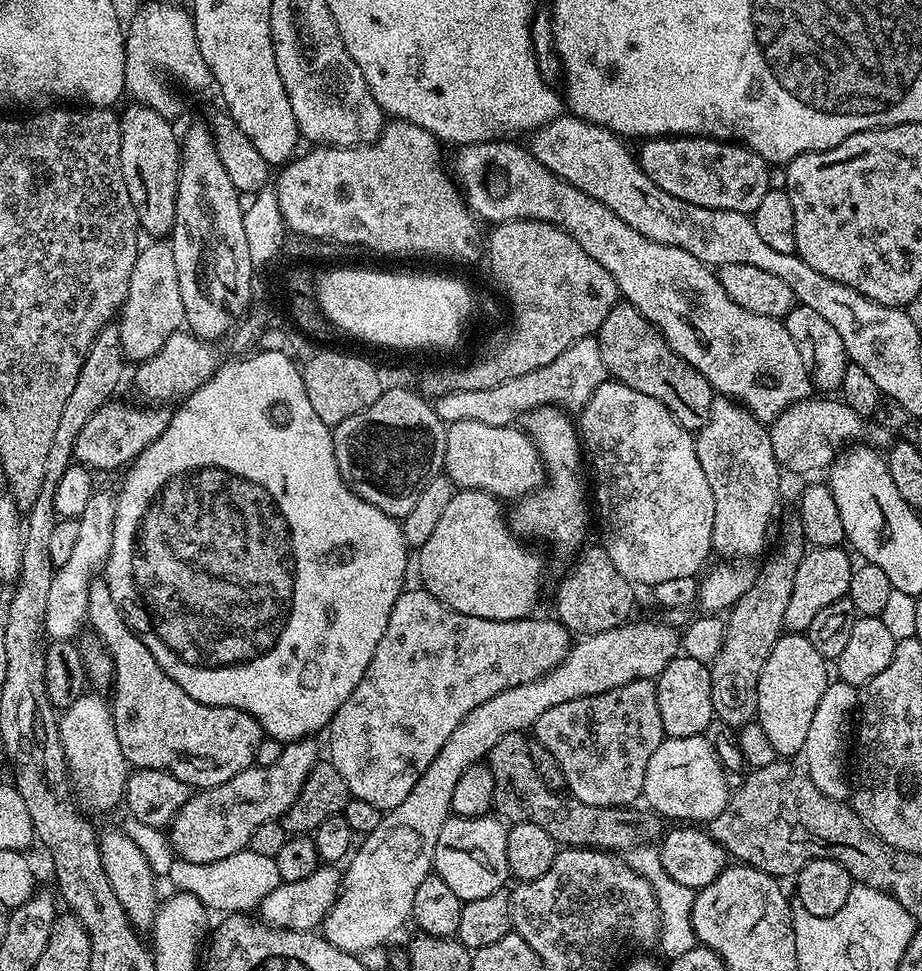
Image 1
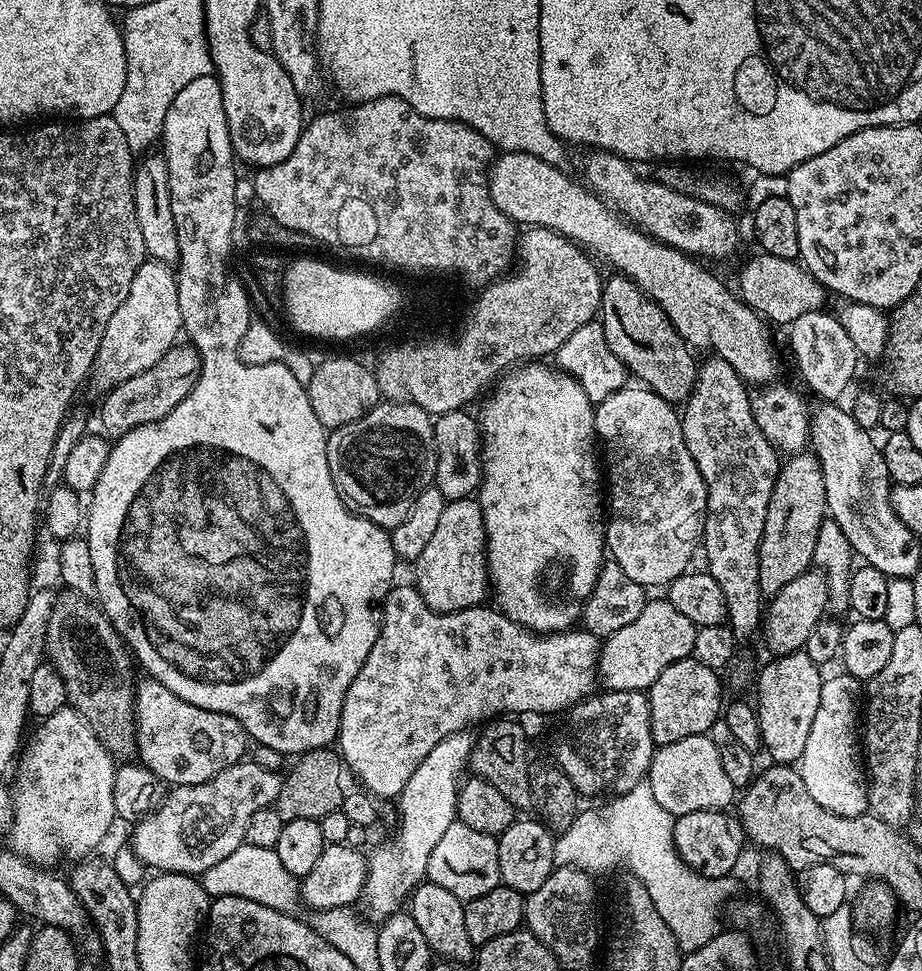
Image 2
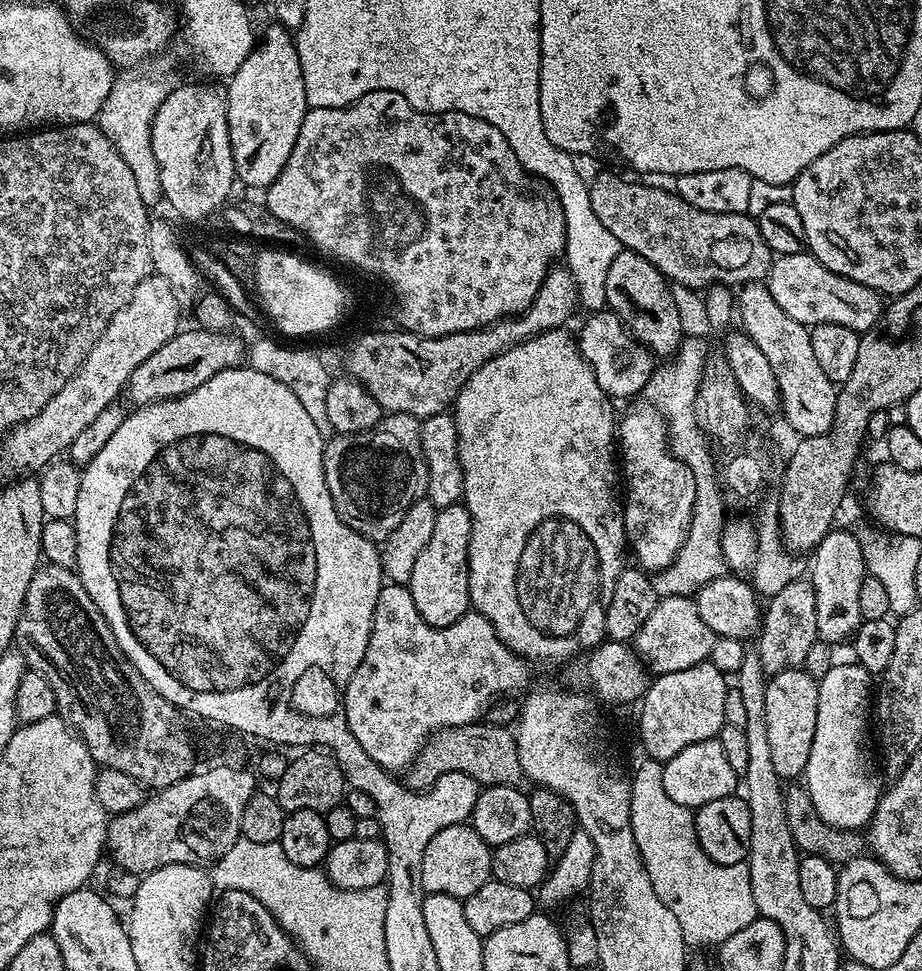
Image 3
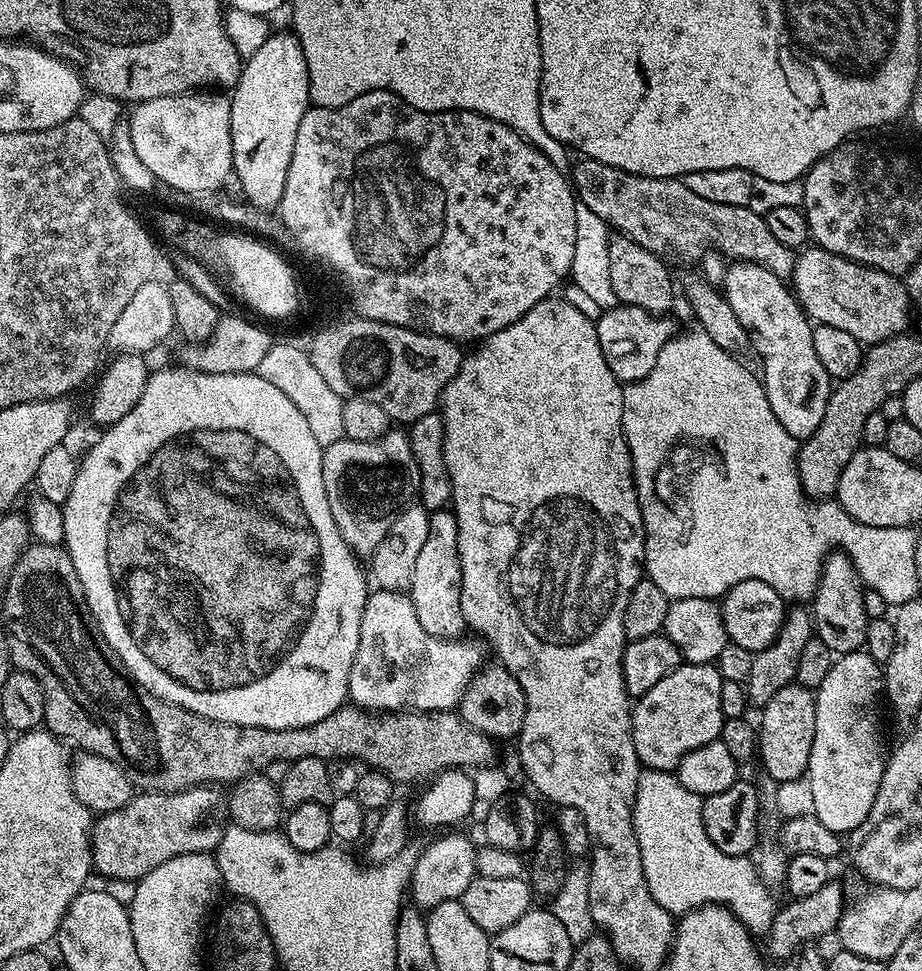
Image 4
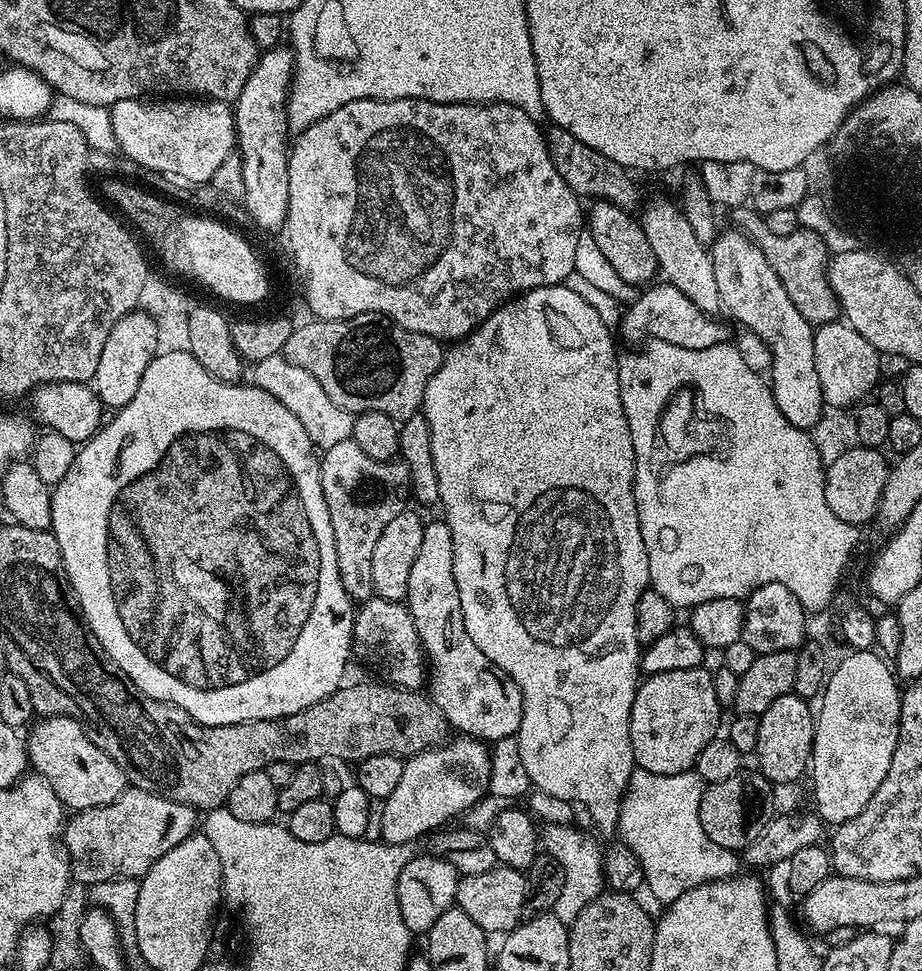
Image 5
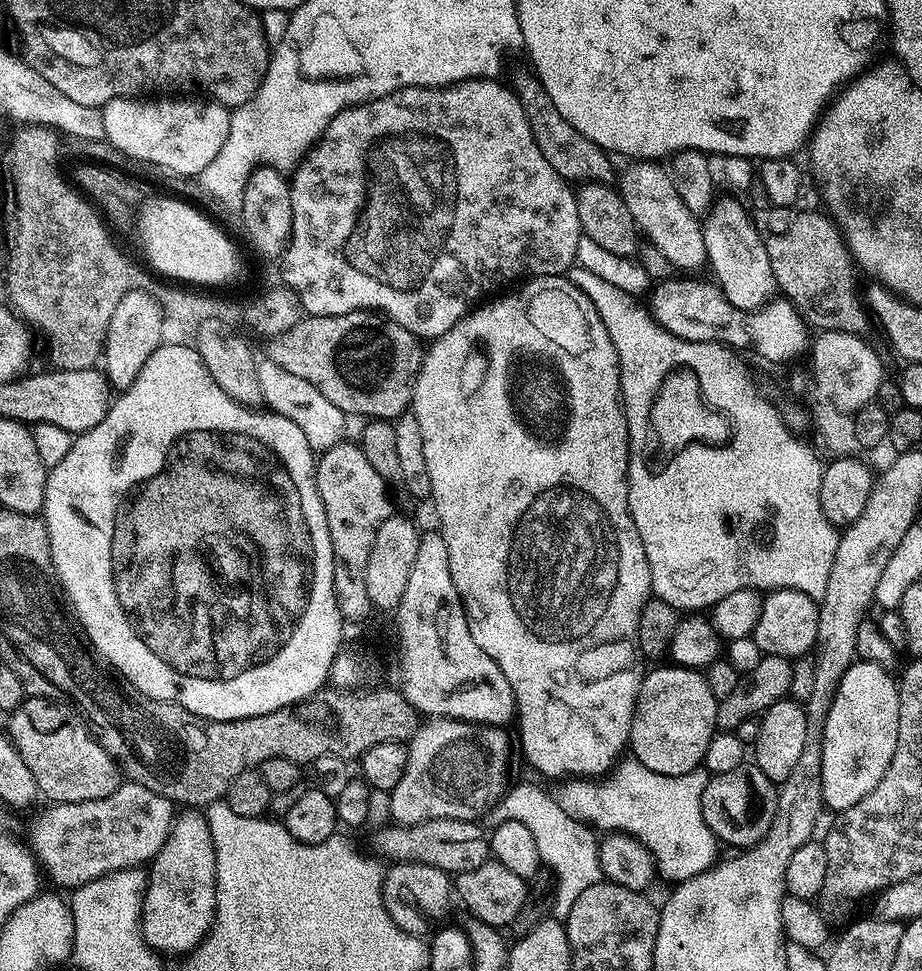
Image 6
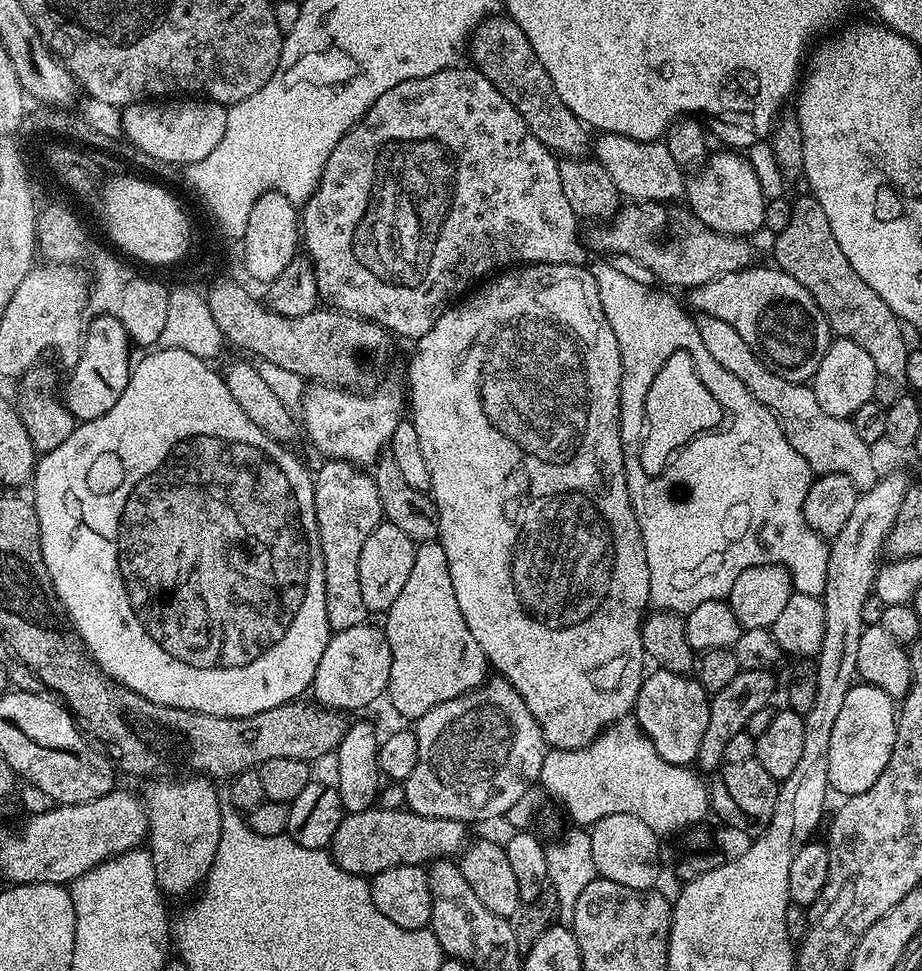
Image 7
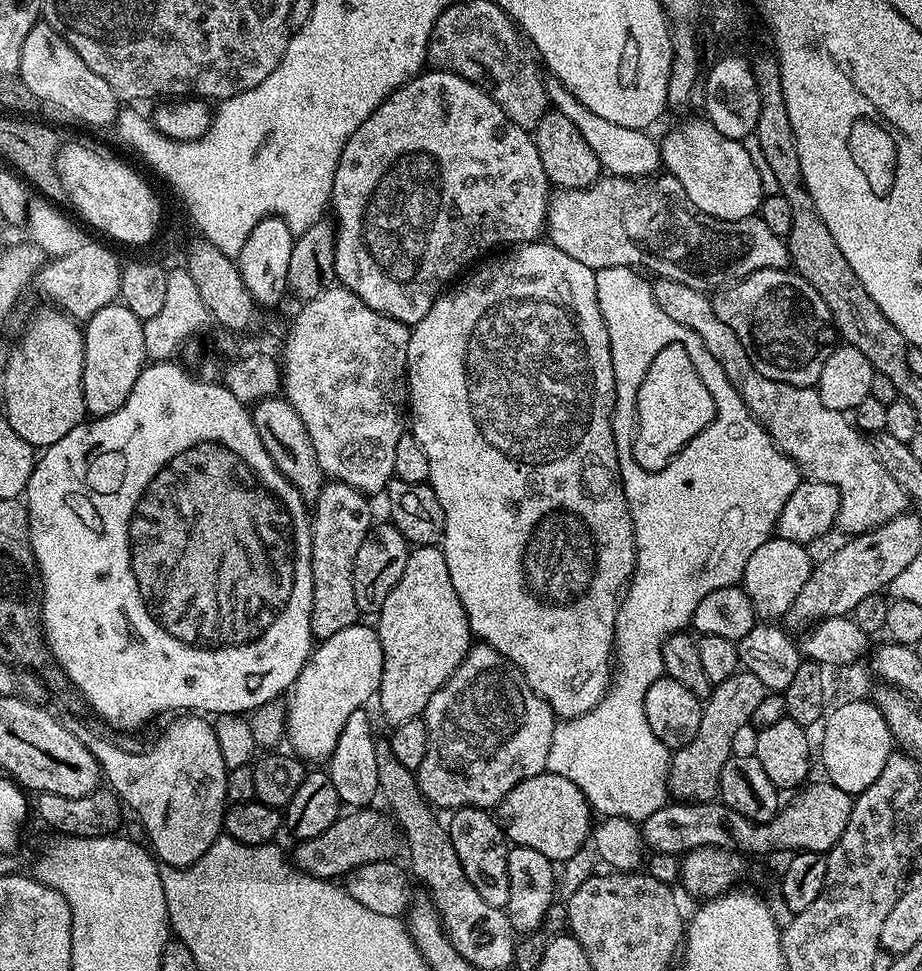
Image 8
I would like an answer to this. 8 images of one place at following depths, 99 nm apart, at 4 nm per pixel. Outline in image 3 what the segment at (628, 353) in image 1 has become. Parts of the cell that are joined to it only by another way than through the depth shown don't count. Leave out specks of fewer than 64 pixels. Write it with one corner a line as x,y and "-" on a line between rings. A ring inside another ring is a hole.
622,250
606,274
606,305
623,322
624,327
648,349
660,358
668,358
685,339
684,320
676,305
673,285
642,254

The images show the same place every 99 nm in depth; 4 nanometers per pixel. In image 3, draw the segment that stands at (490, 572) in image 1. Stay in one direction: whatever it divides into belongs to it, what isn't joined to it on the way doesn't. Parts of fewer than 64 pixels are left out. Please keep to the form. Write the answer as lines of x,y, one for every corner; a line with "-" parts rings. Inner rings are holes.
461,502
439,509
434,518
434,531
414,565
407,588
414,598
418,614
430,626
445,628
470,610
470,578
468,577
468,551
470,550
470,514

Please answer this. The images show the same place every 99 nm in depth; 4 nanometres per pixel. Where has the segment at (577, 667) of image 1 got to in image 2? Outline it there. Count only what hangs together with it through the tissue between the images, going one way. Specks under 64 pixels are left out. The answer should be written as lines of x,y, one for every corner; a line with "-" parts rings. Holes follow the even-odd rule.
649,599
642,614
638,614
638,618
630,622
630,626
622,626
622,630
618,630
601,643
599,683
605,689
614,692
618,690
642,692
651,688
658,674
666,670
666,666
692,656
696,630
696,624
690,618
686,618
681,611
676,610
668,599
-
465,730
442,738
442,742
438,742
438,746
434,746
434,750
422,758
418,770
410,774
410,782
406,782
401,790
398,797
400,825
396,828
396,841
389,848
374,849
368,856
362,904
372,911
373,921
383,922
387,916
401,911
403,904
400,903
403,900
405,903
411,897
413,888
428,875
430,850
438,846
448,827
457,823
456,793
469,767
474,743
473,733
470,733

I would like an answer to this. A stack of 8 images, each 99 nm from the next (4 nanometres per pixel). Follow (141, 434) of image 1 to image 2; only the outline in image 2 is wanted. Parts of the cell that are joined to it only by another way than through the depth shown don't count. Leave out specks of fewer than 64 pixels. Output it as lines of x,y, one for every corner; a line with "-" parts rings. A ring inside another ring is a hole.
185,342
177,343
150,370
142,370
142,374
134,374
134,378
126,378
118,386
114,386
103,397
100,404
100,424
103,435
108,438
119,438
138,426
146,426
150,422
158,422
190,394
190,390
198,382
202,367
202,352
199,347
191,348

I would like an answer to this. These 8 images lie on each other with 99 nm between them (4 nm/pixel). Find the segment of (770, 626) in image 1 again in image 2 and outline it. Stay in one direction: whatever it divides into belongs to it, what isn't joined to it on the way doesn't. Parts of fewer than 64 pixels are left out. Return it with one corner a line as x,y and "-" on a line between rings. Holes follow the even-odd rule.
808,450
789,455
781,463
774,490
770,490
770,506
766,506
766,526
762,530
758,566
761,597
776,596
782,586
794,582
798,574
813,567
818,530
827,516
826,482
820,460

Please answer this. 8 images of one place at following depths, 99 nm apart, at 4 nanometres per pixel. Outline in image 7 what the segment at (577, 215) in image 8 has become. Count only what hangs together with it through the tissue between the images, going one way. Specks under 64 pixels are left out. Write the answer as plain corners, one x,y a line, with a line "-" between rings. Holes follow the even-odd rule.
632,202
603,226
593,228
592,244
598,251
634,258
650,269
657,281
677,284
683,290
694,289
722,274
741,272
753,263
751,239
718,234
684,206
641,206

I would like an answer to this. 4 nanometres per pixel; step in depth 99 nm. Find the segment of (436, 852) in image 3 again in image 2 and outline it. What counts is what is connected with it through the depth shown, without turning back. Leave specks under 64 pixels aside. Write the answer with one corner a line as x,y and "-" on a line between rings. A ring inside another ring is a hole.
459,822
450,825
438,846
430,850
427,879
465,902
490,894
490,890
501,887
496,841
497,837
482,834
482,830
473,830
471,826

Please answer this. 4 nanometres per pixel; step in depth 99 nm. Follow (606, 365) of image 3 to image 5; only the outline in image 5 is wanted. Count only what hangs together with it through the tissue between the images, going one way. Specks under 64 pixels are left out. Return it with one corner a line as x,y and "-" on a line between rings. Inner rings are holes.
656,282
645,287
631,304
623,309
618,332
628,340
647,342
651,339
670,342
686,350
706,350
715,344
723,344
729,339
728,332
716,321
715,315
698,310
682,290
673,284

